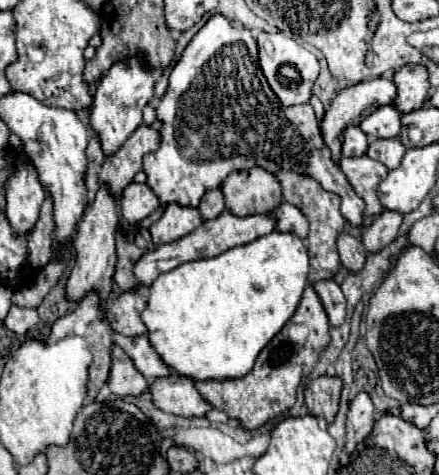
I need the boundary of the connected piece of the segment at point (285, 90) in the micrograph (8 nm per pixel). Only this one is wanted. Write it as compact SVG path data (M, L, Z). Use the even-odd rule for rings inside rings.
M256 31L258 51L260 51L260 67L272 87L272 91L278 95L282 105L300 105L308 103L312 95L312 85L318 77L318 59L314 53L310 53L306 47L302 47L298 41L282 35L282 33L266 33Z

